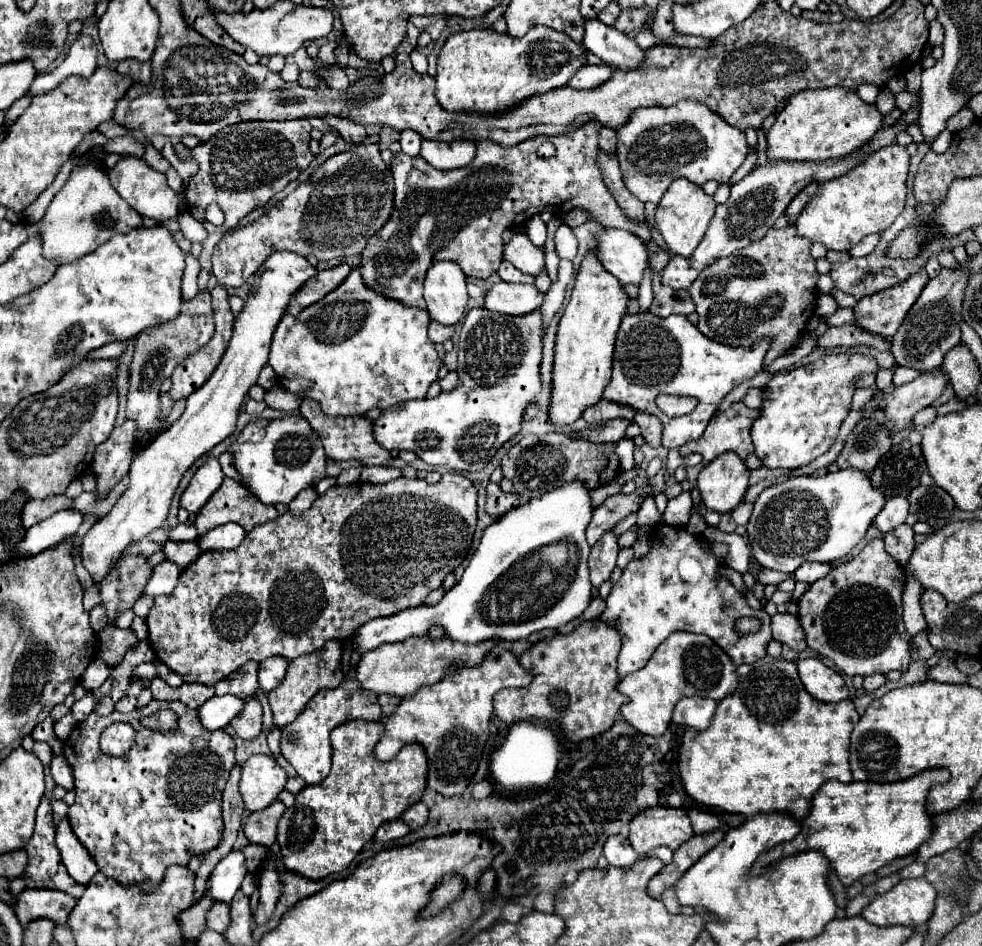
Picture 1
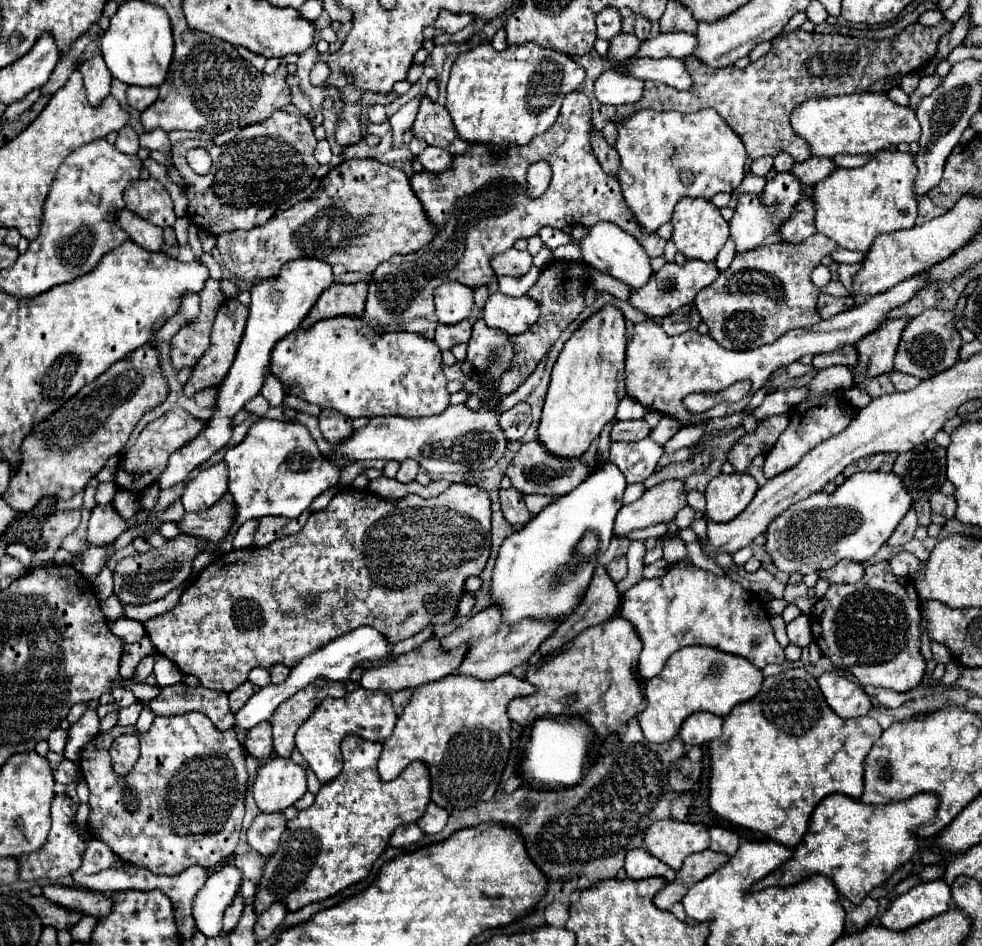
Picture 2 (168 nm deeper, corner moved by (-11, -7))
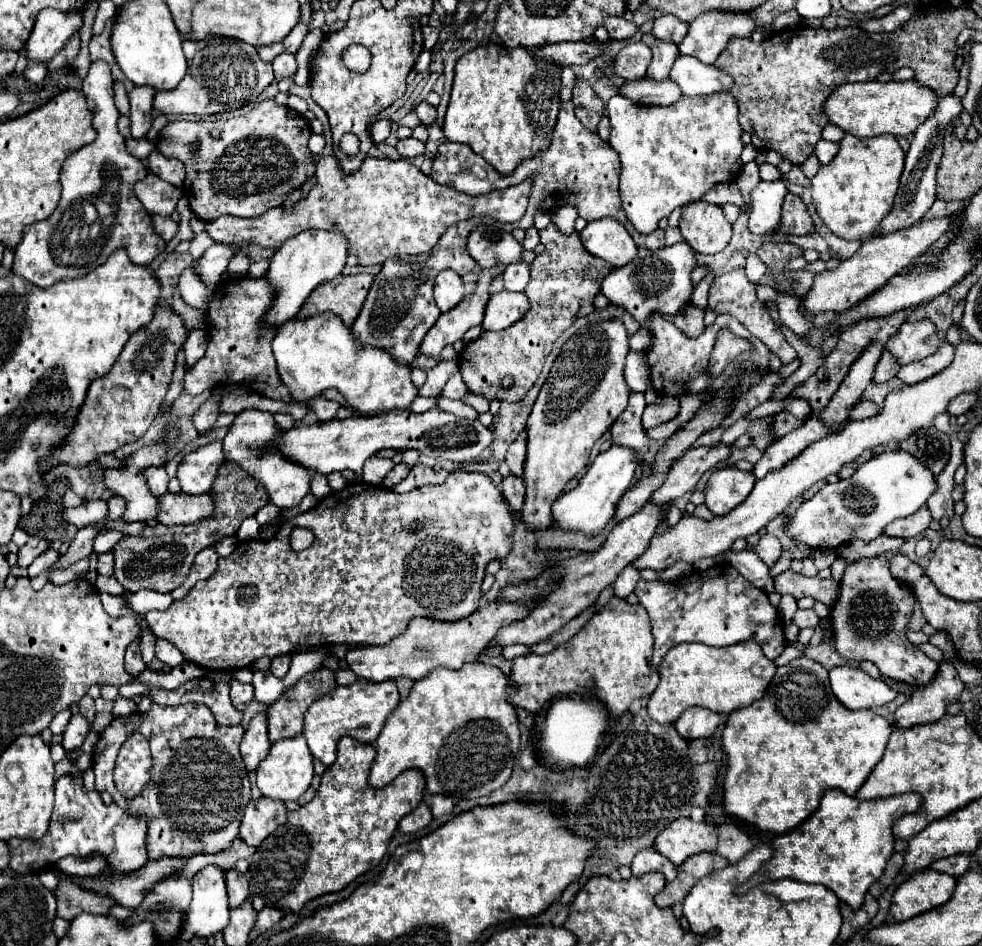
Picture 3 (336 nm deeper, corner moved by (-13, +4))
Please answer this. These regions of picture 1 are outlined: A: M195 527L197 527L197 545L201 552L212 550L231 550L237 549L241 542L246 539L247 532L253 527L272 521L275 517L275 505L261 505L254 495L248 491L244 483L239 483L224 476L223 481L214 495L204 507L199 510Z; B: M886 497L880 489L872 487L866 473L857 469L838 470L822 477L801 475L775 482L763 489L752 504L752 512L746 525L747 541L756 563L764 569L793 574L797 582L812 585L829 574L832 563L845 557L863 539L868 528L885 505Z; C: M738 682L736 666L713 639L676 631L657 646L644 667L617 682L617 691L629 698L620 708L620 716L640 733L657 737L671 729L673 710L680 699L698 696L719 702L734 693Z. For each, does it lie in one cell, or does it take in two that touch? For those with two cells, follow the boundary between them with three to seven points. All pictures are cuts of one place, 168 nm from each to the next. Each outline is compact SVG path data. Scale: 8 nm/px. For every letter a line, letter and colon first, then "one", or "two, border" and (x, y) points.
A: two, border (246, 532), (236, 522), (231, 521), (211, 528), (199, 536)
B: two, border (831, 565), (827, 562), (808, 561), (802, 563), (793, 573)
C: one

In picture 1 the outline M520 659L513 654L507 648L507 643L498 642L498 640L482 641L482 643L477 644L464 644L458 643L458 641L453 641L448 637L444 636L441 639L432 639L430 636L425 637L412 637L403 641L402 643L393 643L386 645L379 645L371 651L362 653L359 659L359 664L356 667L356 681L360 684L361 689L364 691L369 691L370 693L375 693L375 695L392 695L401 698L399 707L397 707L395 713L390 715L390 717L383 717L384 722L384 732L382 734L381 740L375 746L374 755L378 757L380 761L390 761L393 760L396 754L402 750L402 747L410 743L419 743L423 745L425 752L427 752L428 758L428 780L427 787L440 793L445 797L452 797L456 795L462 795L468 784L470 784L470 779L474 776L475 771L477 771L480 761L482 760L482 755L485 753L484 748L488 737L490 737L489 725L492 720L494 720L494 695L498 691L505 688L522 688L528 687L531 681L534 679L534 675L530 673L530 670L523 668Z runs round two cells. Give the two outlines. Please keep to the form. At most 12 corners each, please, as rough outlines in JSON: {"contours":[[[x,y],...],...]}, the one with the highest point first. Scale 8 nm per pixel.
{"contours":[[[412,637],[361,654],[356,681],[412,697],[450,664],[477,665],[498,640]],[[497,642],[477,665],[383,717],[375,757],[427,752],[428,789],[462,795],[485,753],[494,695],[528,687]]]}

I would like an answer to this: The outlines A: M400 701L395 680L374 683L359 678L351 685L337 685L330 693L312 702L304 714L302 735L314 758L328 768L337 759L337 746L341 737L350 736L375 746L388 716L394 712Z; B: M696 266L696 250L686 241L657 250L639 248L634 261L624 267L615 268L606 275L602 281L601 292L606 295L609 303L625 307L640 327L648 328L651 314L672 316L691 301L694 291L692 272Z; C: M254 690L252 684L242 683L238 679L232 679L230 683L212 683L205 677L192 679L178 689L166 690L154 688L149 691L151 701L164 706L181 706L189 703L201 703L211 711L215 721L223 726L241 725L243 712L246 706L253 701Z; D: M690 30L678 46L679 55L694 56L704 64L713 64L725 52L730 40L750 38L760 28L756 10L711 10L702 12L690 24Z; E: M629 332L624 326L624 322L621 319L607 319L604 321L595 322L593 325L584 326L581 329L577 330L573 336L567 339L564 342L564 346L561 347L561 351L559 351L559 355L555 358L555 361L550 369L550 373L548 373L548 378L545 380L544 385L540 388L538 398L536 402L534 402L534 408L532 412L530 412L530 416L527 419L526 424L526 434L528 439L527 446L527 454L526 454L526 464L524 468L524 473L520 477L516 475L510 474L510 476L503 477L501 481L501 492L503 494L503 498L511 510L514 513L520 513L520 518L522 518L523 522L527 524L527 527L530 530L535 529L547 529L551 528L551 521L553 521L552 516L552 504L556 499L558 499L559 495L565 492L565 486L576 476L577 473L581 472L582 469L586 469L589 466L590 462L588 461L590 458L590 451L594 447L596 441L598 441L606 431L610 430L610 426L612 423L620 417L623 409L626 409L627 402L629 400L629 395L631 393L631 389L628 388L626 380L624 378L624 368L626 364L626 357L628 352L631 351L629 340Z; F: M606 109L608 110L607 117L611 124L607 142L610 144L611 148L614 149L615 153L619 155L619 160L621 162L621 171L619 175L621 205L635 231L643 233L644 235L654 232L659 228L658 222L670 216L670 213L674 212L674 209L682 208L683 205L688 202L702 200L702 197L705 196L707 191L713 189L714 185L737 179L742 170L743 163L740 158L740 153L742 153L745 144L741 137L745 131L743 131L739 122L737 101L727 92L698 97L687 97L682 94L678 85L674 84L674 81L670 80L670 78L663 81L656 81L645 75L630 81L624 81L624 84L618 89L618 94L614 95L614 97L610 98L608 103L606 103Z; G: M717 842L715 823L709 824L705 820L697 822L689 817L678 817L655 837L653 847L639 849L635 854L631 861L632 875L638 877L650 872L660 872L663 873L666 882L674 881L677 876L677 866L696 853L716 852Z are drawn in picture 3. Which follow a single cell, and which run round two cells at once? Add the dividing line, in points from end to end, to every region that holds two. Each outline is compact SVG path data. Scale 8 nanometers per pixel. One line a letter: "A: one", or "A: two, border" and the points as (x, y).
A: one
B: one
C: two, border (229, 683), (229, 699), (238, 709), (243, 711)
D: one
E: two, border (521, 475), (525, 485), (525, 497), (520, 512)
F: two, border (618, 94), (638, 103), (663, 105), (672, 103), (682, 95)
G: two, border (653, 847), (665, 856), (676, 866)

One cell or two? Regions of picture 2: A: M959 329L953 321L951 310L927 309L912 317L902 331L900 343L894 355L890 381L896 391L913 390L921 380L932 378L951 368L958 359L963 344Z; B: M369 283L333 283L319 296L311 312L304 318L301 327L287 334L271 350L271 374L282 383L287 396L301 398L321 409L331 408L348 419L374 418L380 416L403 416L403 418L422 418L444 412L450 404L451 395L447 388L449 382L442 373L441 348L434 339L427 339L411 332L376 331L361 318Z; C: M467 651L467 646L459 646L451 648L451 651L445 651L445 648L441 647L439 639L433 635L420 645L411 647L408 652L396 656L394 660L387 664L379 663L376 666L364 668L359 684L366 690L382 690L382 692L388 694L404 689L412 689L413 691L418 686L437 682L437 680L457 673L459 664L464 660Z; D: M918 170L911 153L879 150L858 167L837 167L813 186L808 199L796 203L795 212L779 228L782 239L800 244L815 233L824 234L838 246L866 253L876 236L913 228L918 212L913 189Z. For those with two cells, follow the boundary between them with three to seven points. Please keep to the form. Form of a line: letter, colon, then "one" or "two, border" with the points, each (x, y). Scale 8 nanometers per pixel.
A: two, border (893, 371), (896, 370), (914, 375), (920, 381)
B: two, border (360, 318), (338, 315), (320, 319), (306, 328), (300, 327)
C: one
D: two, border (808, 199), (814, 208), (814, 225), (817, 232)

